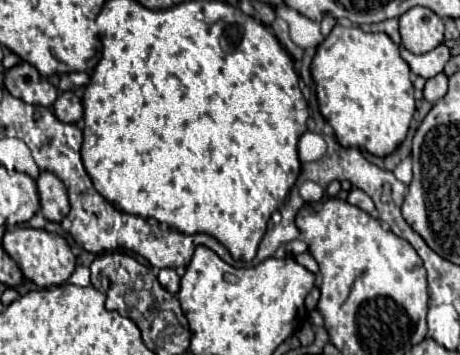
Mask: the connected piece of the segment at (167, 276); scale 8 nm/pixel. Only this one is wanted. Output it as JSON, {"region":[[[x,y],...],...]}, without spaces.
{"region":[[[172,268],[160,270],[160,272],[158,272],[158,280],[160,280],[162,286],[164,286],[166,290],[170,290],[172,294],[176,294],[176,292],[180,290],[180,276],[178,276],[176,270],[172,270]]]}

